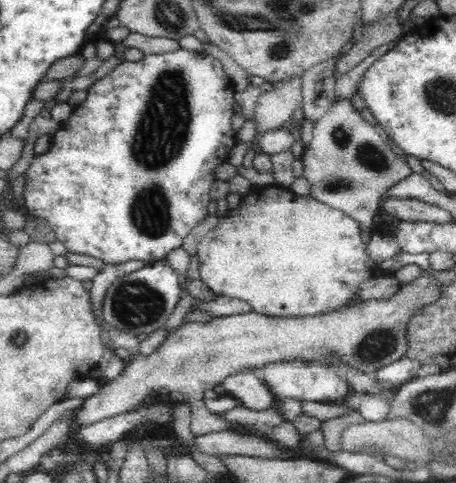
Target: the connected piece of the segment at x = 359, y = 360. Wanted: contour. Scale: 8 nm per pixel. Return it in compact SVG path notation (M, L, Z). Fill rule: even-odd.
M424 271L416 281L404 284L390 298L367 300L358 306L346 307L341 312L332 312L316 317L279 318L258 315L252 311L235 316L214 318L210 321L182 324L165 337L160 347L149 356L139 354L126 364L122 373L111 381L101 384L96 395L84 398L80 407L73 410L75 430L88 427L122 413L138 411L144 397L164 387L170 392L181 393L191 408L190 432L201 436L224 430L251 429L234 423L225 423L211 414L200 400L204 392L213 389L227 377L250 370L260 371L275 362L291 362L304 359L336 366L341 376L348 370L367 373L371 369L398 361L408 344L408 321L416 311L432 304L440 295L438 283Z

